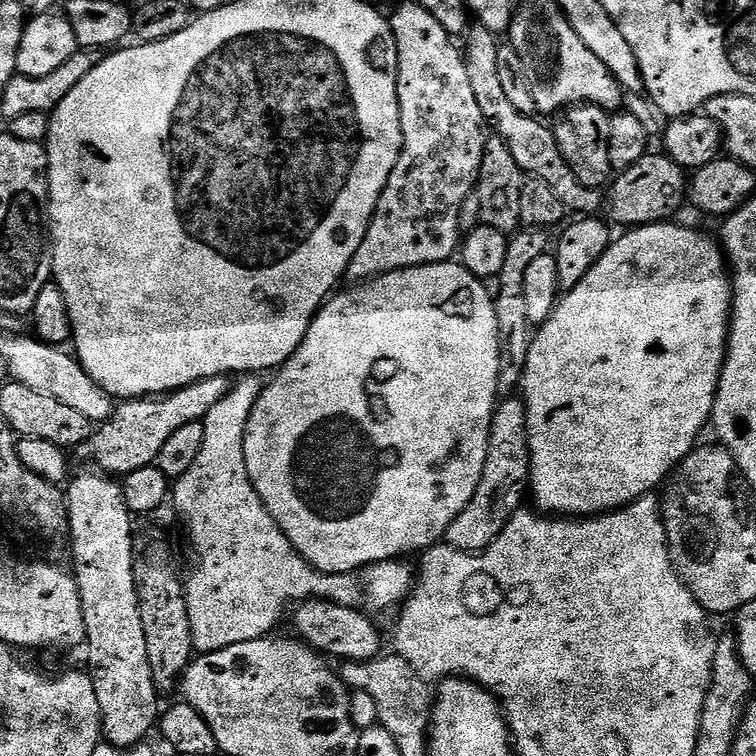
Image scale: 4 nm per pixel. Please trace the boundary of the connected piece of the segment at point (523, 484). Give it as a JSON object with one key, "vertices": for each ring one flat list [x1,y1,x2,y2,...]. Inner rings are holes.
{"vertices":[[504,398,496,405,490,422,490,438,486,450,486,466,482,466,482,482,474,490,466,510,450,522,444,531,444,540,451,548,463,552,483,552,502,534,506,522,518,511,526,500,530,488,528,467,530,446,528,445,528,423,523,399]]}

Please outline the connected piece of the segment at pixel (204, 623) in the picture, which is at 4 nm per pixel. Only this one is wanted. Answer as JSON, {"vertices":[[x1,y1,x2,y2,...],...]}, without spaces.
{"vertices":[[244,374,229,387,218,402,214,402,210,412,204,416,204,437,202,450,180,479,174,484,176,508,184,519,192,552,196,555,196,565,186,576,186,595,192,647,197,653,217,652,238,642,250,642,269,635,272,628,284,616,284,607,305,600,329,600,347,608,357,607,362,600,362,584,355,575,347,572,319,572,314,565,286,538,286,534,276,525,274,518,258,498,254,486,246,479,244,467,244,431,250,420,254,402,260,395,256,393,256,383,261,377]]}

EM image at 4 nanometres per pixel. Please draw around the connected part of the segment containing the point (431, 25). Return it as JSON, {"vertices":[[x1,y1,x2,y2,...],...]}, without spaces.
{"vertices":[[408,2,397,6,396,13,391,13,390,23,398,50,396,89,402,150,378,198,378,206,368,223,366,238,362,238,362,246,358,246,354,258,350,258,346,276,352,282,371,280,374,276,385,276,387,272,414,266,443,264,457,255,462,240,458,214,462,210,462,202,473,195,482,166,482,154,490,135,482,118,482,110,474,98,470,77,466,74,463,51,459,47,456,49,457,41,448,35,442,22,422,10,422,6]]}

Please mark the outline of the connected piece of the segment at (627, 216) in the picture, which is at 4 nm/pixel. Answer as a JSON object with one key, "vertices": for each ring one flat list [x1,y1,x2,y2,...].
{"vertices":[[644,156,611,181,607,189,608,196,606,192,606,212,608,208,609,216,607,219,613,225,625,224,623,227,628,230,646,224,663,224,671,221,675,217,672,215,688,200,689,183,685,169,679,168,669,156]]}

